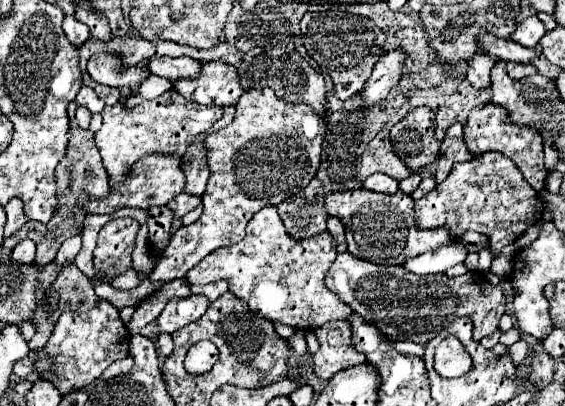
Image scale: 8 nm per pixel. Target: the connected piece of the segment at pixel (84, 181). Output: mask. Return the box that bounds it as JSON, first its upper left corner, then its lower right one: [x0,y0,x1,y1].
[33,103,109,269]

